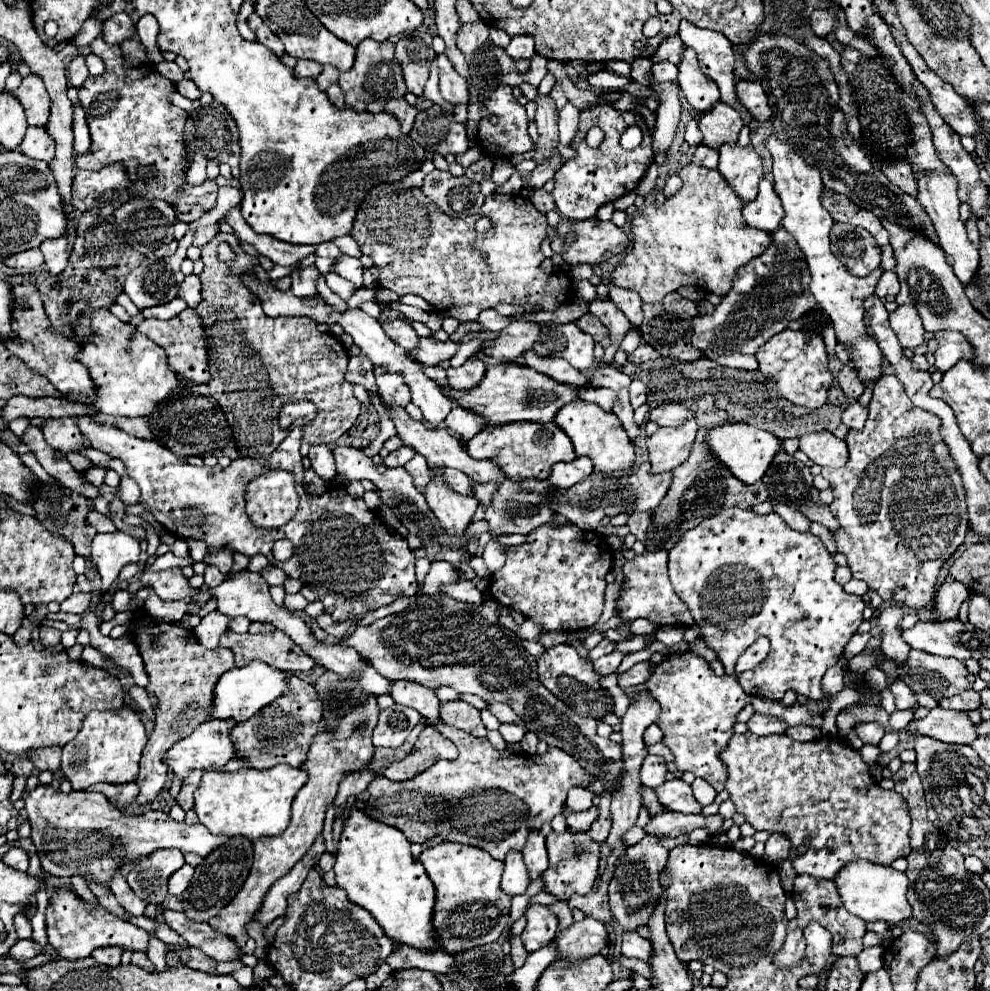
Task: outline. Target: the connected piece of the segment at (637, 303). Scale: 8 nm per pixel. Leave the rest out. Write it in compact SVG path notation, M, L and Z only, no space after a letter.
M608 284L608 292L614 304L626 314L626 318L634 326L640 326L642 324L642 304L644 304L640 294L636 294L634 290L620 290L618 286L612 286L612 284Z

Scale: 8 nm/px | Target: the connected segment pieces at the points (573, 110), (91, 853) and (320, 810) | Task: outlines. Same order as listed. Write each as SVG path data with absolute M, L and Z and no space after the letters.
M566 104L562 110L560 110L560 138L558 138L558 144L562 146L570 146L576 132L578 132L578 124L580 124L580 112L582 108L574 106L574 104Z
M36 786L22 798L32 826L30 838L36 846L42 870L52 876L90 878L104 888L110 886L116 870L124 864L138 862L160 848L178 848L206 858L212 850L216 850L216 846L224 846L224 842L246 840L244 836L214 836L206 826L200 826L200 822L176 822L162 810L146 810L144 814L116 810L116 806L112 806L112 802L108 802L100 792L82 790L62 794L52 786Z
M368 694L366 704L352 706L352 710L338 720L338 726L332 732L320 730L316 734L316 738L312 740L312 746L308 750L308 758L302 764L302 768L308 770L310 778L294 798L292 818L290 818L288 828L278 836L264 836L264 838L254 840L254 864L252 864L252 870L250 870L244 886L240 888L236 898L228 906L224 906L224 910L220 910L220 914L216 918L208 920L212 928L234 938L238 942L240 950L244 950L244 954L254 954L254 940L246 936L244 926L250 922L252 914L260 908L264 894L280 876L284 876L298 860L304 858L304 854L310 850L312 842L322 834L326 810L334 802L342 778L350 772L364 768L372 760L372 754L374 754L372 730L378 722L378 714L380 714L380 708L378 708L376 696Z

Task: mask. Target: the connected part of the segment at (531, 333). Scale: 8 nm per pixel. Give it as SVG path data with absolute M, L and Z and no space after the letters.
M524 320L510 322L500 332L498 340L484 344L484 352L498 358L498 360L512 362L522 352L526 352L534 346L542 328L544 328L544 324L538 324L538 322L524 322Z

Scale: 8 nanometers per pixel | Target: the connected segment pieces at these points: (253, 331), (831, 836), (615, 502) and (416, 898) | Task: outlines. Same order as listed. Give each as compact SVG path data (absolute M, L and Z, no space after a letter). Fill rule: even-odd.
M218 232L216 238L204 246L202 262L204 262L204 270L200 274L202 302L194 310L202 320L206 334L208 366L212 374L208 388L210 396L224 410L242 456L268 456L272 450L276 450L276 446L286 438L286 430L280 426L278 414L280 408L290 400L310 400L318 408L316 418L302 426L306 442L328 444L338 440L344 432L348 432L360 414L360 402L352 392L352 384L344 380L348 352L342 346L342 342L332 334L320 332L316 328L318 324L308 316L278 316L278 318L266 316L260 306L260 300L254 298L254 294L244 286L244 278L254 276L258 256L246 254L244 248L240 246L240 240L234 234ZM220 242L228 242L234 248L236 252L234 262L224 264L218 260L216 248Z
M752 732L734 734L728 748L722 752L722 760L728 766L726 790L736 810L746 816L756 830L770 830L788 836L792 842L792 864L798 874L812 878L834 880L840 868L852 860L868 860L876 864L890 864L900 856L910 854L910 816L906 802L894 790L882 790L868 772L868 764L860 758L860 752L846 744L846 740L834 736L822 736L810 742L790 740L786 734L756 736ZM796 846L806 846L804 854L796 854Z
M644 462L640 468L624 474L592 474L578 484L574 484L568 490L556 490L552 498L552 510L556 514L566 516L572 524L576 524L580 530L594 530L604 516L616 516L620 512L642 512L642 510L654 510L662 498L666 496L668 488L672 484L672 472L664 474L652 474L650 462Z
M364 802L354 804L350 810L340 836L334 874L336 884L346 890L352 902L376 918L388 938L422 952L440 950L432 926L432 908L436 904L436 888L432 880L422 864L412 858L410 842L404 834L392 826L370 820L364 814Z

